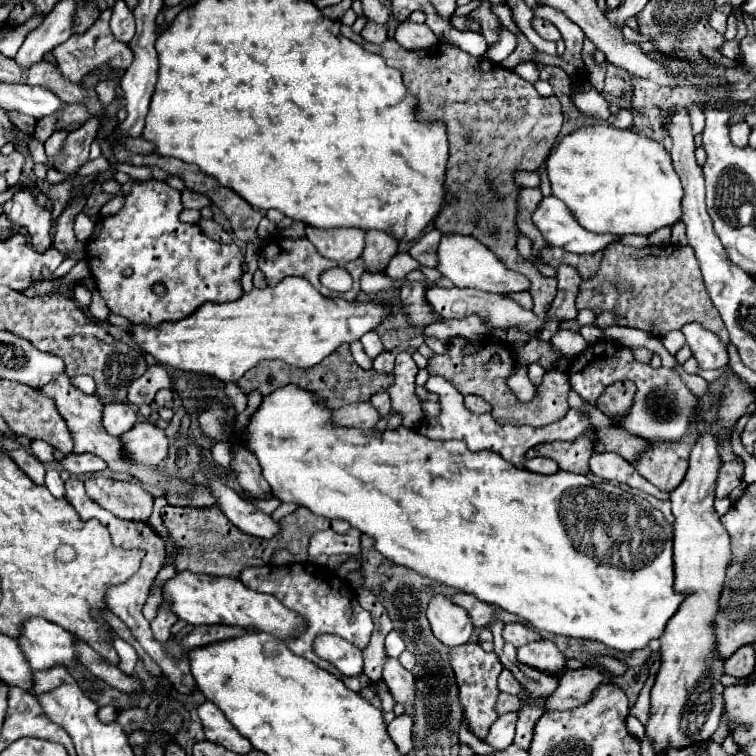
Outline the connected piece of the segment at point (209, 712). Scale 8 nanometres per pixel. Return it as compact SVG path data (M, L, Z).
M205 701L199 707L199 719L203 723L207 741L219 743L231 749L233 753L251 753L253 745L229 723L229 719L223 715L223 711L215 703Z

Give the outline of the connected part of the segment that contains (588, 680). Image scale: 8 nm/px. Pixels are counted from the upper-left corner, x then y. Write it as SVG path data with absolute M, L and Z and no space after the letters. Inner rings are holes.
M583 667L577 671L567 671L559 677L555 693L545 701L545 709L573 709L579 707L595 695L595 689L603 683L613 683L611 675L597 671L593 667Z

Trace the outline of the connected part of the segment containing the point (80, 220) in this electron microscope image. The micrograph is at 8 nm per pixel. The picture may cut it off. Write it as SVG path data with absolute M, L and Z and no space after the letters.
M79 213L75 219L75 237L79 241L87 241L91 233L93 233L93 221L85 213Z

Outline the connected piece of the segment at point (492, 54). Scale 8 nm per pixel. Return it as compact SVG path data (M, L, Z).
M499 25L499 31L501 31L499 41L497 41L493 47L489 47L487 53L485 53L485 57L487 57L489 61L493 61L493 63L501 63L503 59L507 59L507 57L513 53L515 45L517 45L517 37L515 37L507 27Z

